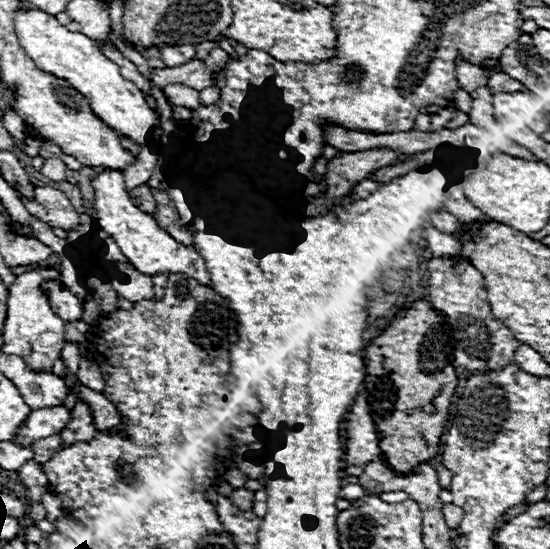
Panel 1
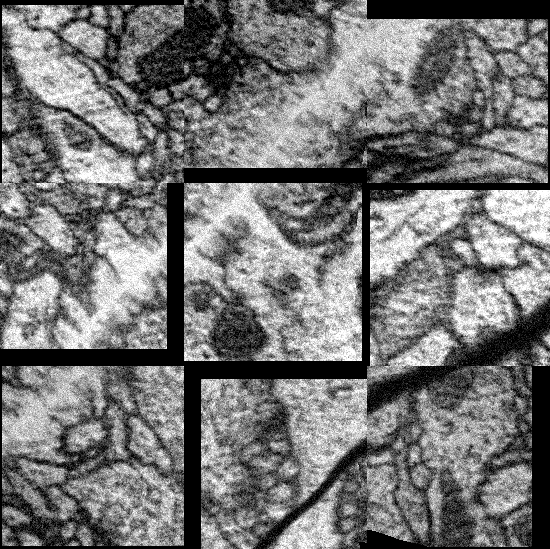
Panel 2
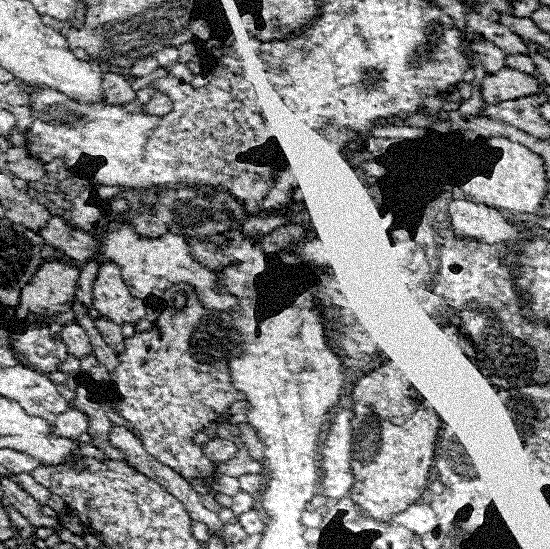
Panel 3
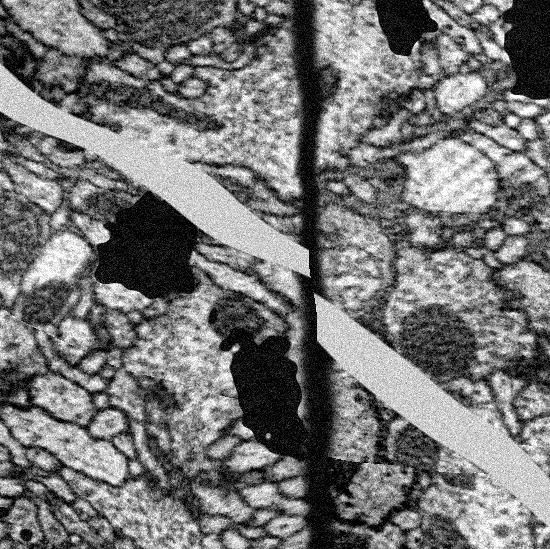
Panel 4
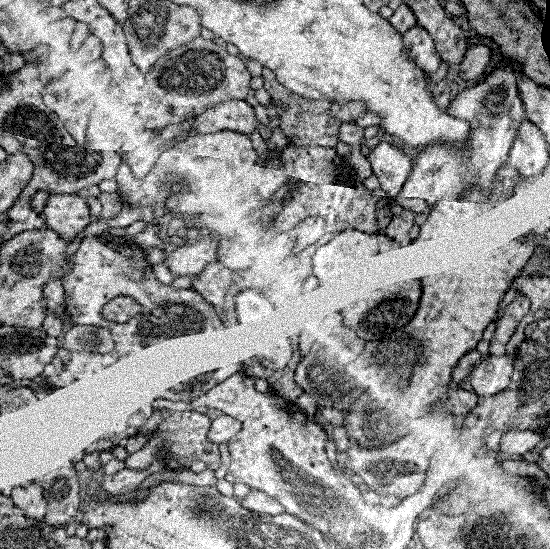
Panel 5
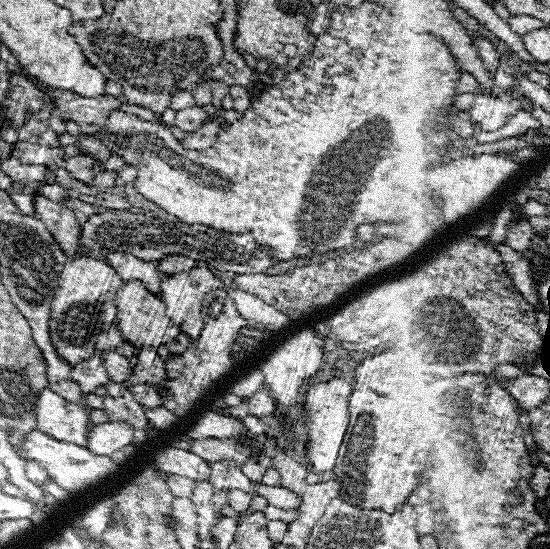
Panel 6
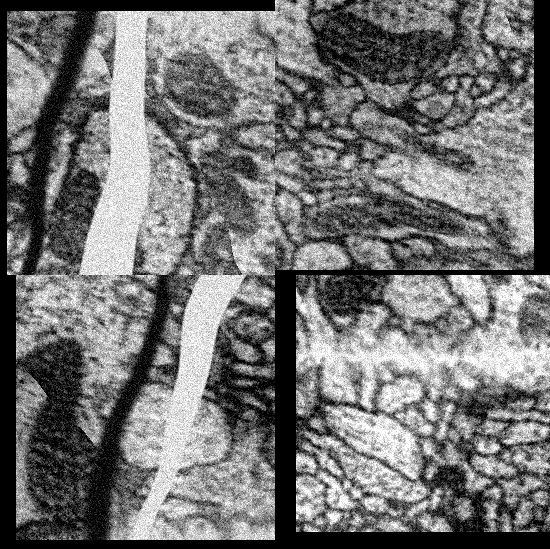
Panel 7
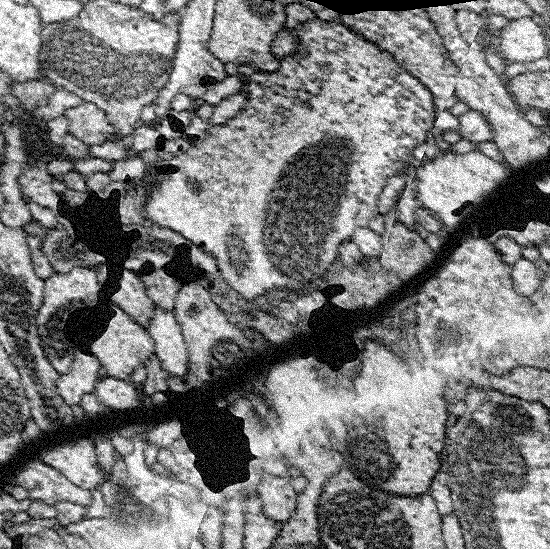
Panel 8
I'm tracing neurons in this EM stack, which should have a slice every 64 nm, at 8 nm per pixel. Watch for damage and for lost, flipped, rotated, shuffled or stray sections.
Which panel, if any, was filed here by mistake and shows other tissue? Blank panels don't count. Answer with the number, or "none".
5

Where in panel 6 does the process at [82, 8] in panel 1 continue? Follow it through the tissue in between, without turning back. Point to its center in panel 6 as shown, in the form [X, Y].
[84, 8]

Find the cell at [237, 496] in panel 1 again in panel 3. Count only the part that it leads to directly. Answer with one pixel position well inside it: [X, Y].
[233, 533]

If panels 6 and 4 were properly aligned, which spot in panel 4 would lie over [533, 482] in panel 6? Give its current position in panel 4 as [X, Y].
[536, 531]

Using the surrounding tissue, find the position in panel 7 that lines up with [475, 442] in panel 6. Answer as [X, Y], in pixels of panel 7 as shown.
[238, 193]

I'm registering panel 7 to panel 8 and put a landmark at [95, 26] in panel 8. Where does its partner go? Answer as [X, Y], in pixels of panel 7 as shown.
[363, 12]

